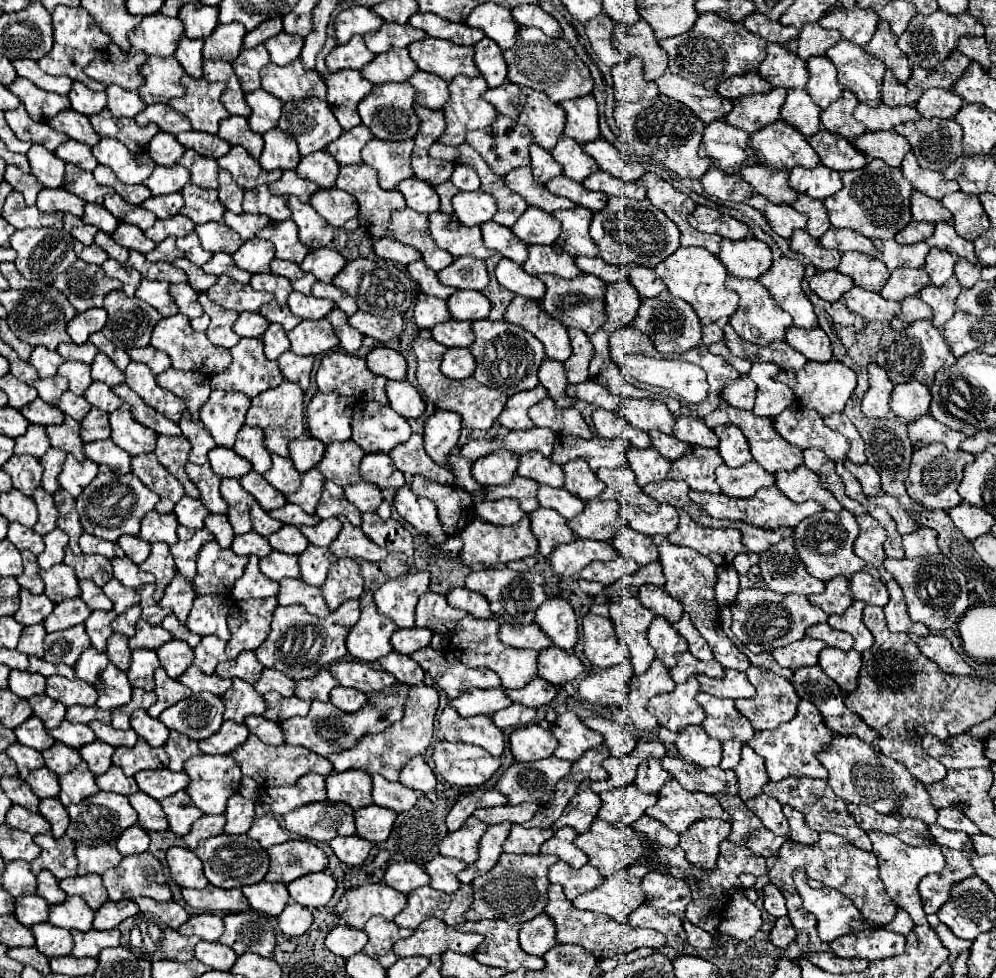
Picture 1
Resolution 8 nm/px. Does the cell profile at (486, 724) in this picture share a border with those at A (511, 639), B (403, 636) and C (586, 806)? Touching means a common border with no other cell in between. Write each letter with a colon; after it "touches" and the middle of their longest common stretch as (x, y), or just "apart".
A: apart
B: apart
C: apart

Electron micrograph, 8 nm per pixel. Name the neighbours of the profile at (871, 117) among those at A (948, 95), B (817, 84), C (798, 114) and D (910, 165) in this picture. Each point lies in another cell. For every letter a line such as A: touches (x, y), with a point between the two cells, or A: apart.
A: touches (917, 110)
B: apart
C: apart
D: apart

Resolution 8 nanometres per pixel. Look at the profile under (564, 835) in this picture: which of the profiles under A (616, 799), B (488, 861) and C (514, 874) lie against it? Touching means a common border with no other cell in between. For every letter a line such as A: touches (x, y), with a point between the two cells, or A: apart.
A: apart
B: apart
C: touches (550, 854)

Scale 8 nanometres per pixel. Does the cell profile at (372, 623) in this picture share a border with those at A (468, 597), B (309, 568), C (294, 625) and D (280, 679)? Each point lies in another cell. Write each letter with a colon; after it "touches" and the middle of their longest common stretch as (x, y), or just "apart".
A: apart
B: apart
C: touches (353, 625)
D: apart

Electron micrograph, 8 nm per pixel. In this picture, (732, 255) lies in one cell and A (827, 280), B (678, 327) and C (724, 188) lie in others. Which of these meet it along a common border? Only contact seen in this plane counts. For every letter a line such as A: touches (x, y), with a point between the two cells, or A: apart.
A: apart
B: apart
C: apart

